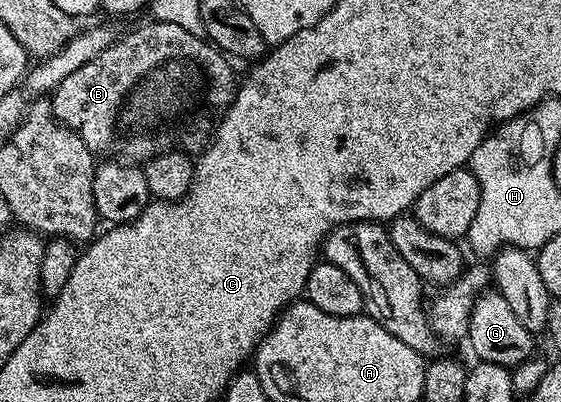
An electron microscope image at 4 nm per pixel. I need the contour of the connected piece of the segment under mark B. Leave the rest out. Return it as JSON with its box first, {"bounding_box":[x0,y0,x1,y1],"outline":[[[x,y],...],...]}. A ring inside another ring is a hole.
{"bounding_box":[52,20,236,164],"outline":[[[155,20],[148,22],[147,26],[136,27],[131,34],[126,34],[123,38],[121,35],[112,45],[104,48],[104,52],[100,52],[100,56],[96,56],[96,60],[88,60],[88,64],[84,64],[84,68],[76,68],[76,72],[72,72],[72,76],[64,76],[64,80],[52,92],[55,114],[53,117],[69,130],[75,130],[84,140],[84,144],[88,144],[88,148],[95,156],[101,156],[106,160],[145,164],[155,154],[164,154],[171,148],[183,151],[191,156],[197,156],[206,149],[213,135],[216,115],[234,100],[236,78],[234,82],[234,70],[230,67],[232,65],[231,59],[223,54],[213,42],[203,36],[192,35],[187,29],[180,28],[177,24],[157,22]]]}

